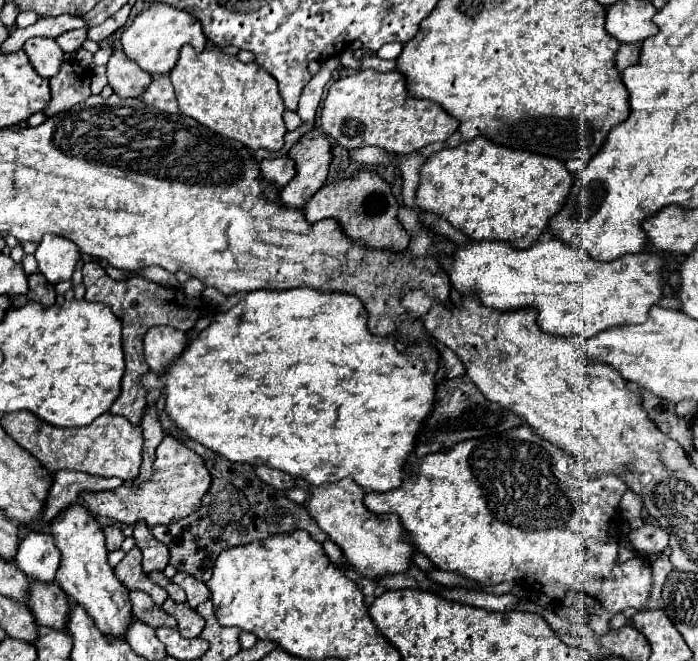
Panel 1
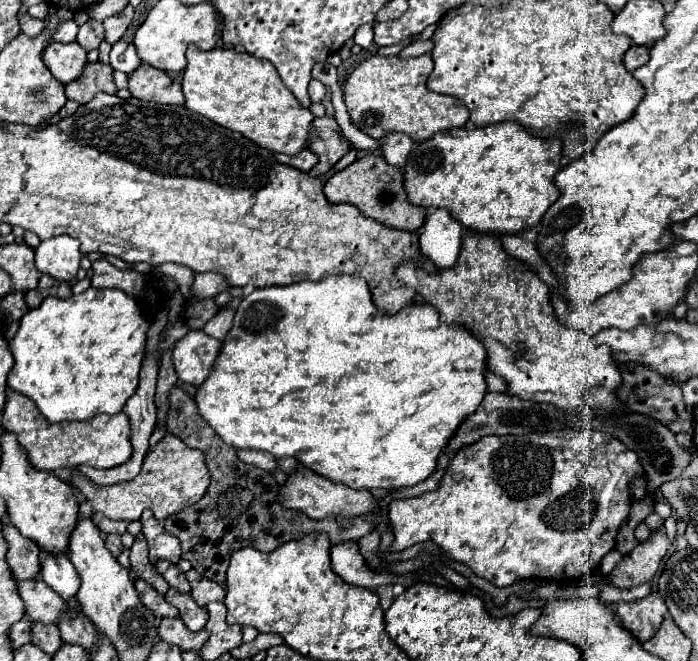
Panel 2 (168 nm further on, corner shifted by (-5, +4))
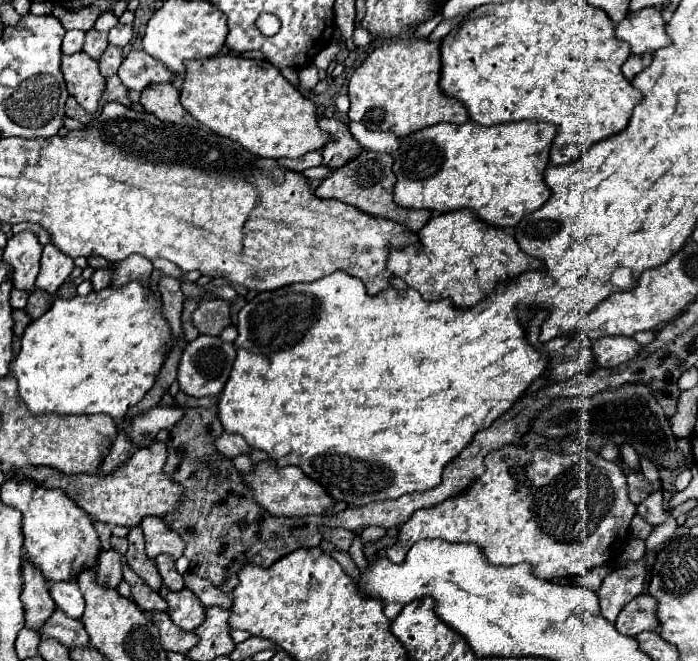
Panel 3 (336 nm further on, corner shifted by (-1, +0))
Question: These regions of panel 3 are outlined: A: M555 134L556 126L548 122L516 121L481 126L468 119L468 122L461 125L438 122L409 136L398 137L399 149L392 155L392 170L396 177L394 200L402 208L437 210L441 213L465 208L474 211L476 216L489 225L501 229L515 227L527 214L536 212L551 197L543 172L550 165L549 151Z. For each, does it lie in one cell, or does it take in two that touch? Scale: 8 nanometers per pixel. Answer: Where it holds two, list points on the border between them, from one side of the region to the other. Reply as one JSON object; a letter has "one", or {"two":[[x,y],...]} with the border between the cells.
{"A":"one"}

